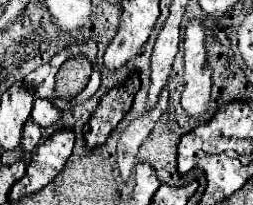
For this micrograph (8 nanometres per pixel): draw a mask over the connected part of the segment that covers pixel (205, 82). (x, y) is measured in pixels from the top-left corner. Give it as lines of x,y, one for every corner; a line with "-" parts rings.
199,20
189,22
185,30
185,88
181,108
189,118
201,118
209,108
211,68
205,60
205,32

